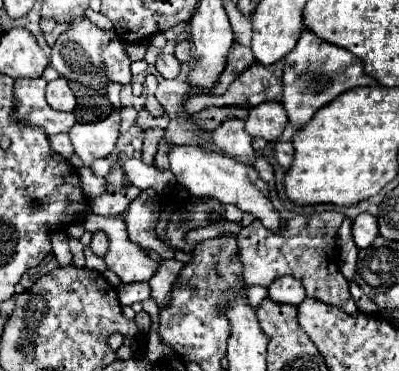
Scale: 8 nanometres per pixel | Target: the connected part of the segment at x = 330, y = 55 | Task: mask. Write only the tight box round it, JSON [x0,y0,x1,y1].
[283,28,377,130]

